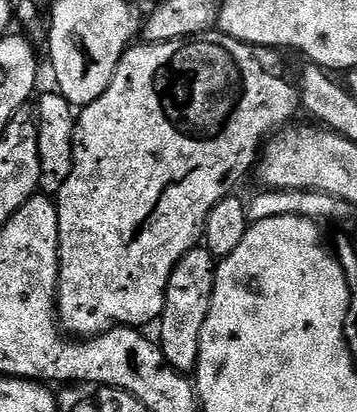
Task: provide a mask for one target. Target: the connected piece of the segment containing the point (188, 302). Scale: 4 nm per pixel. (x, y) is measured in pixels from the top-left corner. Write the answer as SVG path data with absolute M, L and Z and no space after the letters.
M192 247L175 265L165 290L163 313L159 320L161 352L172 367L182 373L193 373L197 370L199 341L203 333L203 321L207 321L207 313L211 309L217 265L218 260L210 253L208 247Z

